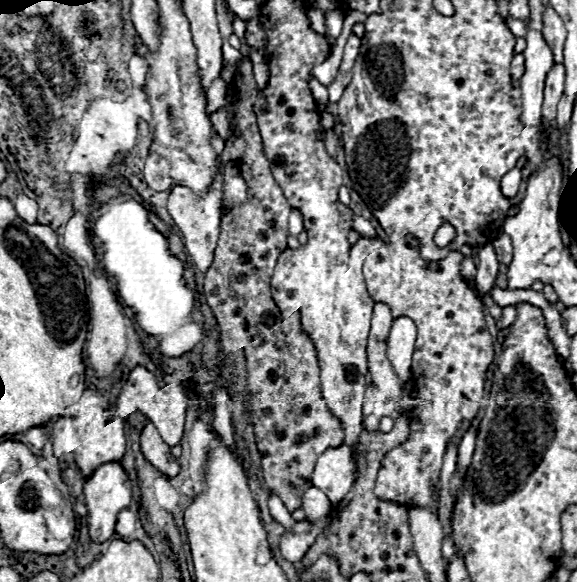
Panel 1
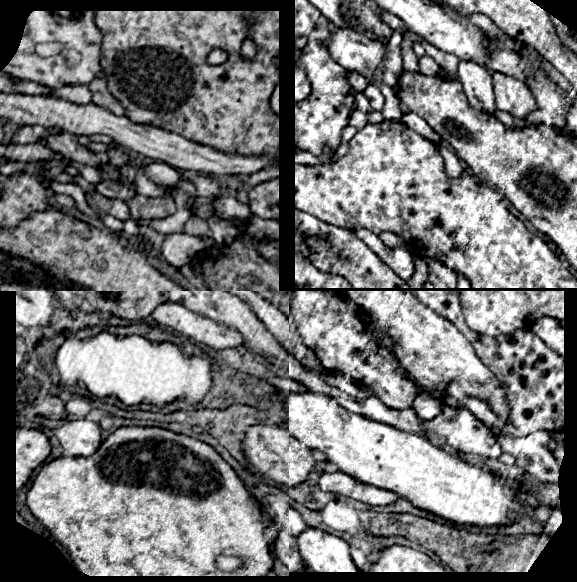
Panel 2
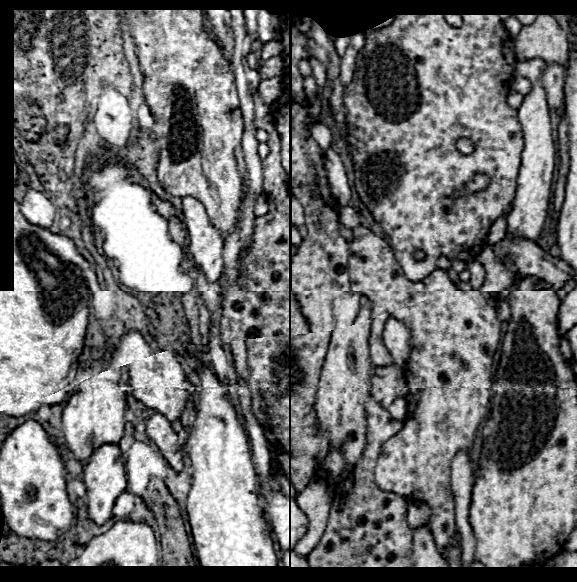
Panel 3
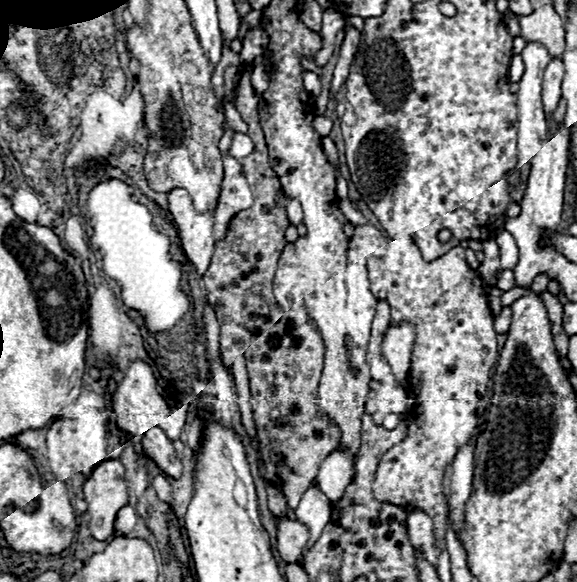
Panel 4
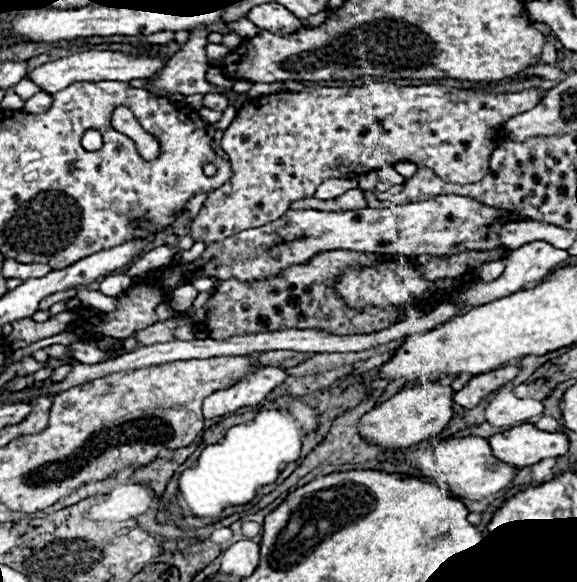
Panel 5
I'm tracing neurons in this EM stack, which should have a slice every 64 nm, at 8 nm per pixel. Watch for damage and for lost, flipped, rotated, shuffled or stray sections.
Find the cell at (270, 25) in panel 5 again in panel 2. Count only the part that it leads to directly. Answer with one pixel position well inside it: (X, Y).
(478, 80)

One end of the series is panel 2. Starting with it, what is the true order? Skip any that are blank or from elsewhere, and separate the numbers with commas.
2, 5, 3, 4, 1

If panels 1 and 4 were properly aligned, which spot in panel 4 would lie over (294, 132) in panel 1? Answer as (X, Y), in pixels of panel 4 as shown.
(292, 133)

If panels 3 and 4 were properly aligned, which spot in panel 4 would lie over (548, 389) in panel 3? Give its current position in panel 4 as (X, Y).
(545, 401)

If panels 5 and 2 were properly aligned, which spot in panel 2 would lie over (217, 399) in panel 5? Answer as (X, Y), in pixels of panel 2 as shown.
(176, 310)

